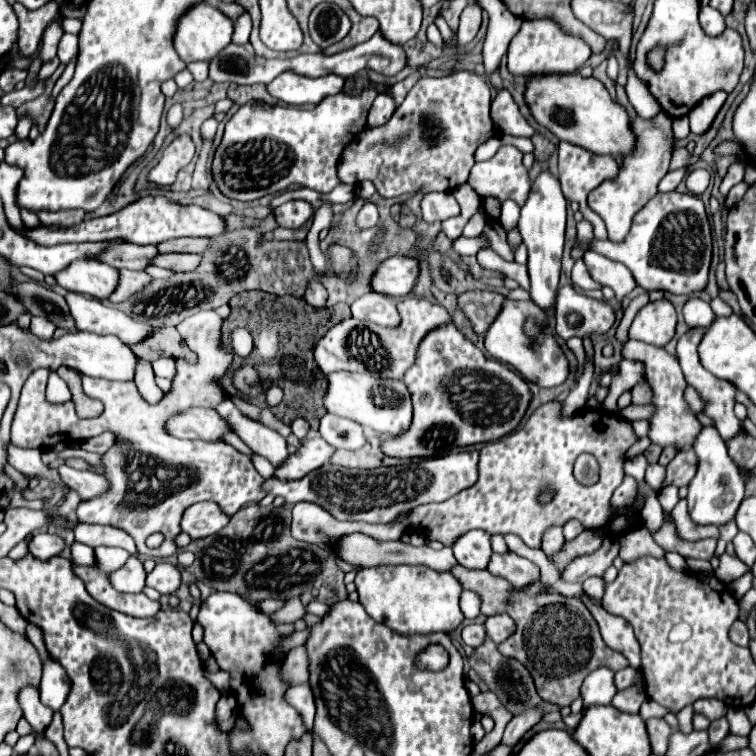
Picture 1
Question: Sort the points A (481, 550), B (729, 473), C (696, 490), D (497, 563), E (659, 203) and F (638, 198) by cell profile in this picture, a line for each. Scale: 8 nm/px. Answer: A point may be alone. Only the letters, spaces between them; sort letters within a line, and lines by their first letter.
A
B C
D
E
F

